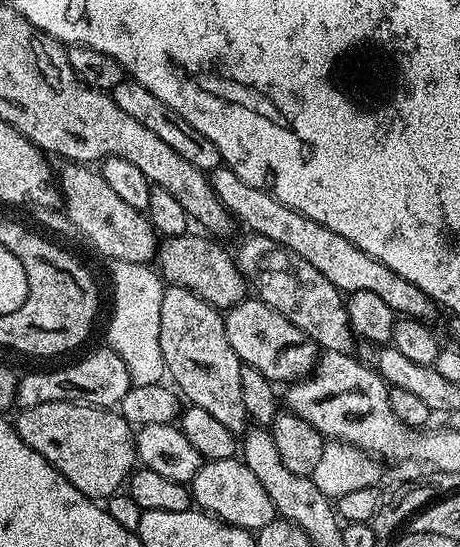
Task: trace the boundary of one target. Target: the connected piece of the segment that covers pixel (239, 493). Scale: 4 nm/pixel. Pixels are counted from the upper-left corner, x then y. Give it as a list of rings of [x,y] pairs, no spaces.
[[[236,456],[205,461],[192,478],[190,489],[193,503],[204,513],[213,514],[221,522],[229,522],[243,530],[261,530],[278,517],[266,488],[262,488],[254,472],[250,472],[250,468]]]

